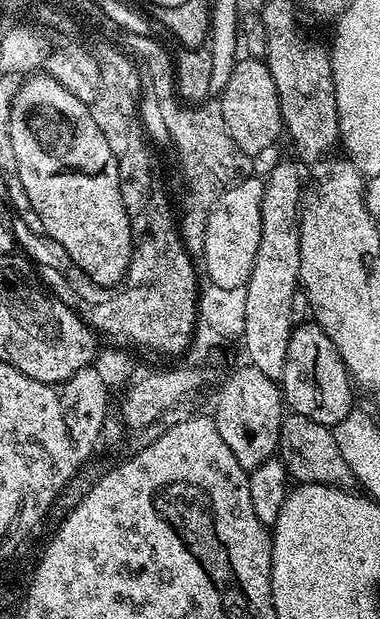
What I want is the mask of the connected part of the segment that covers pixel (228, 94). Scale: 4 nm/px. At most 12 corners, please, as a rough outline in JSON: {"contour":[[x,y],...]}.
{"contour":[[261,58],[236,61],[219,95],[245,157],[282,139],[279,94]]}

